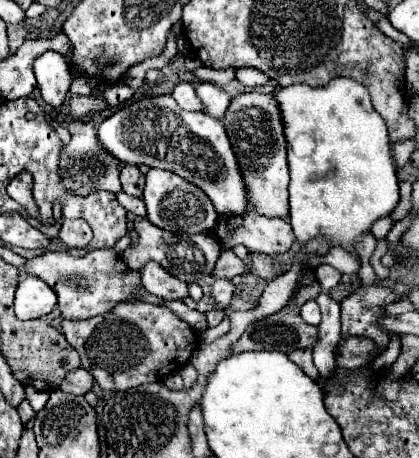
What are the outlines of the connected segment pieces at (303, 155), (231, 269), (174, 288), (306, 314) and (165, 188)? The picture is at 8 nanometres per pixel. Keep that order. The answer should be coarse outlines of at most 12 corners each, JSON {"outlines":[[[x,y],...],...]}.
{"outlines":[[[350,78],[276,90],[298,242],[356,254],[396,208],[384,118]],[[222,252],[212,276],[232,280],[246,264],[232,252]],[[156,262],[140,270],[146,292],[164,300],[188,298],[188,284]],[[314,300],[300,308],[304,322],[320,324],[320,308]],[[150,168],[144,202],[158,228],[208,232],[214,204],[192,182]]]}

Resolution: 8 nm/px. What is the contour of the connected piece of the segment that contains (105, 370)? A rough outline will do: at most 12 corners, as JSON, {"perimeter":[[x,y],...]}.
{"perimeter":[[138,300],[62,334],[102,390],[164,380],[198,334]]}

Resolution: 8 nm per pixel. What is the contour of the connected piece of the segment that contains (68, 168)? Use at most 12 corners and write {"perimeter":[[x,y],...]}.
{"perimeter":[[58,114],[60,150],[66,190],[122,192],[124,162],[106,152],[92,120]]}

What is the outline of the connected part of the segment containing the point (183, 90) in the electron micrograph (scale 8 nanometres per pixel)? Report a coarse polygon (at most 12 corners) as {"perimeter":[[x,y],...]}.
{"perimeter":[[190,82],[176,84],[174,100],[184,110],[204,110]]}

